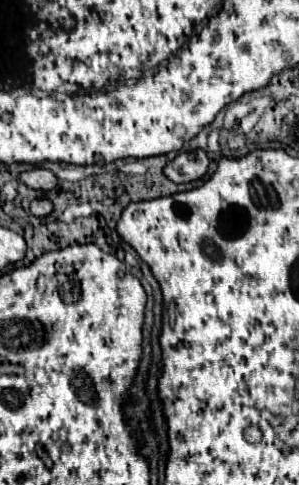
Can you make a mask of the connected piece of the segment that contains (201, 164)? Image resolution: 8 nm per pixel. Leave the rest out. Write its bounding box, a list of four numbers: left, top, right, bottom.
[163,149,209,183]

